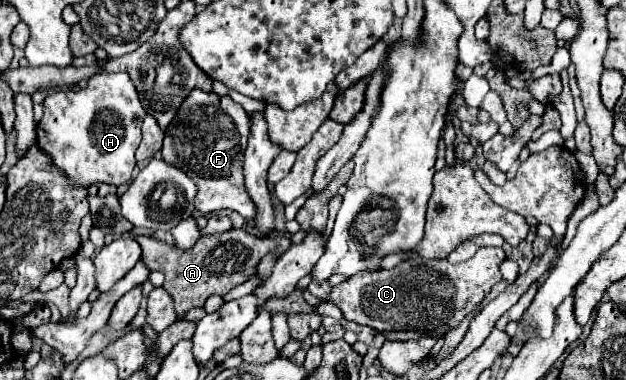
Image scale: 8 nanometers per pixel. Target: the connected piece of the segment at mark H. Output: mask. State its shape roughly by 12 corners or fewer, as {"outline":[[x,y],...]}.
{"outline":[[125,72],[43,102],[37,146],[77,188],[133,176],[147,116]]}

